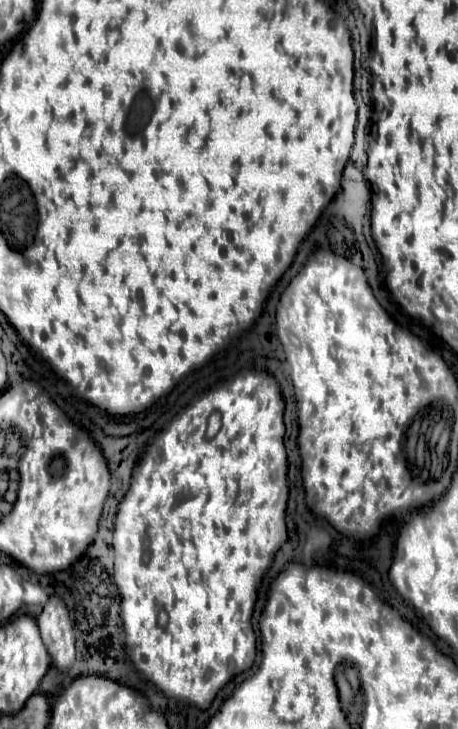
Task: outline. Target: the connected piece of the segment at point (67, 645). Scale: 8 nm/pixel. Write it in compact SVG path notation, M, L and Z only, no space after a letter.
M50 597L38 617L38 627L42 641L50 653L52 665L58 671L68 671L76 659L76 649L74 627L64 601L60 601L58 597Z

